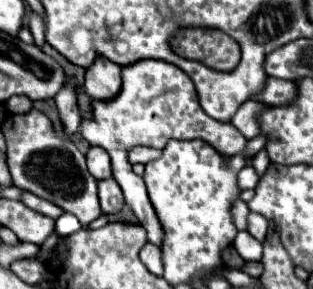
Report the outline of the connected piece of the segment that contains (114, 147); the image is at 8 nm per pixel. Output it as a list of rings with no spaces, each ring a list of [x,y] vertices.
[[[140,59],[136,63],[124,65],[122,67],[122,87],[120,87],[118,95],[108,99],[108,101],[92,99],[92,111],[90,113],[92,113],[90,117],[82,119],[82,131],[80,133],[90,145],[98,145],[98,147],[106,149],[108,155],[112,157],[112,175],[118,181],[118,185],[122,187],[126,205],[134,211],[134,215],[138,217],[138,223],[148,231],[148,241],[154,243],[154,245],[160,245],[160,221],[156,221],[156,213],[152,213],[152,203],[148,201],[144,181],[140,181],[140,177],[132,171],[132,165],[128,161],[128,149],[134,147],[134,145],[146,145],[146,147],[162,149],[168,139],[204,139],[224,155],[238,155],[248,147],[248,139],[232,123],[220,123],[220,121],[212,119],[210,115],[204,113],[204,109],[198,103],[198,93],[196,93],[192,79],[180,67],[170,65],[166,61]]]

